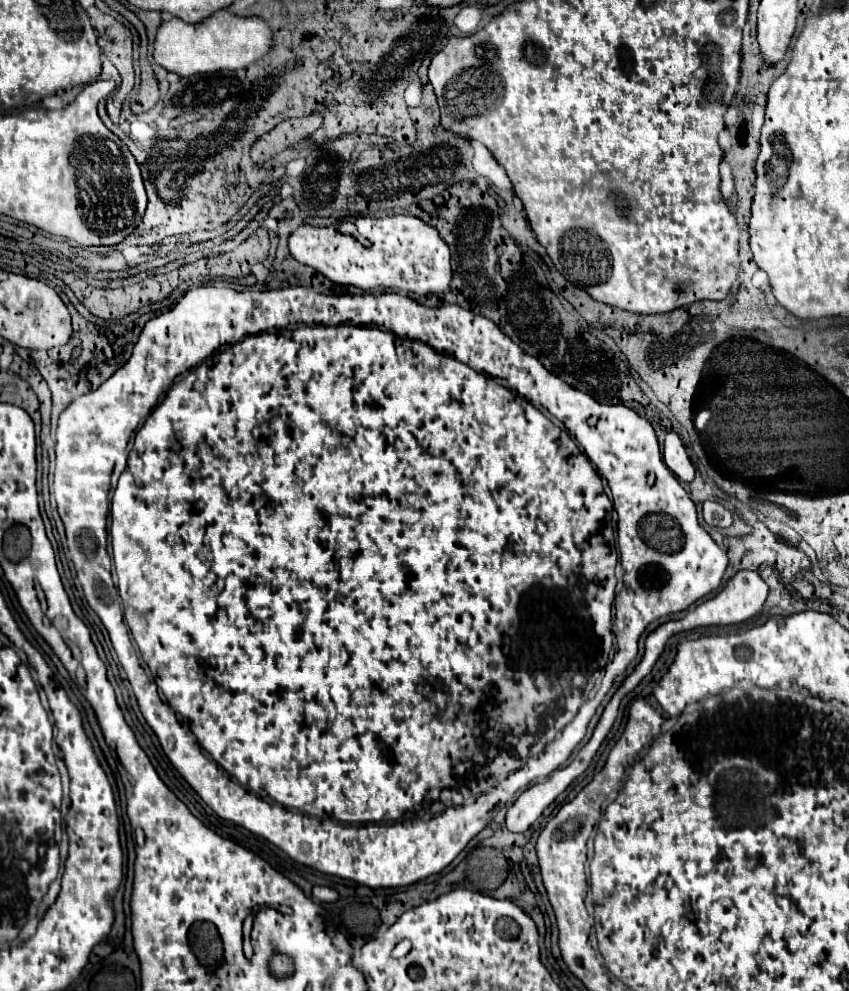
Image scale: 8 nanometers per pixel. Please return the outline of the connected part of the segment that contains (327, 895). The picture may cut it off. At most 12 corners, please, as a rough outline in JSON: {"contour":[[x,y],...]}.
{"contour":[[315,886],[312,897],[321,903],[338,900],[338,892],[328,886]]}

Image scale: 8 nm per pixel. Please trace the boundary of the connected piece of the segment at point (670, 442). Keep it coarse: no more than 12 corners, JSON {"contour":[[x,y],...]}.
{"contour":[[669,432],[663,460],[679,480],[691,482],[695,468],[681,438]]}

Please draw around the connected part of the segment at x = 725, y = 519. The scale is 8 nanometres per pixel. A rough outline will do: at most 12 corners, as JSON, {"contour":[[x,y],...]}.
{"contour":[[703,504],[703,518],[715,528],[731,526],[731,510]]}

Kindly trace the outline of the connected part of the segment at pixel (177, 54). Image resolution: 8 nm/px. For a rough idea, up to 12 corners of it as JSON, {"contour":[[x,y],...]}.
{"contour":[[217,10],[157,30],[153,58],[179,76],[235,70],[271,48],[255,16]]}

